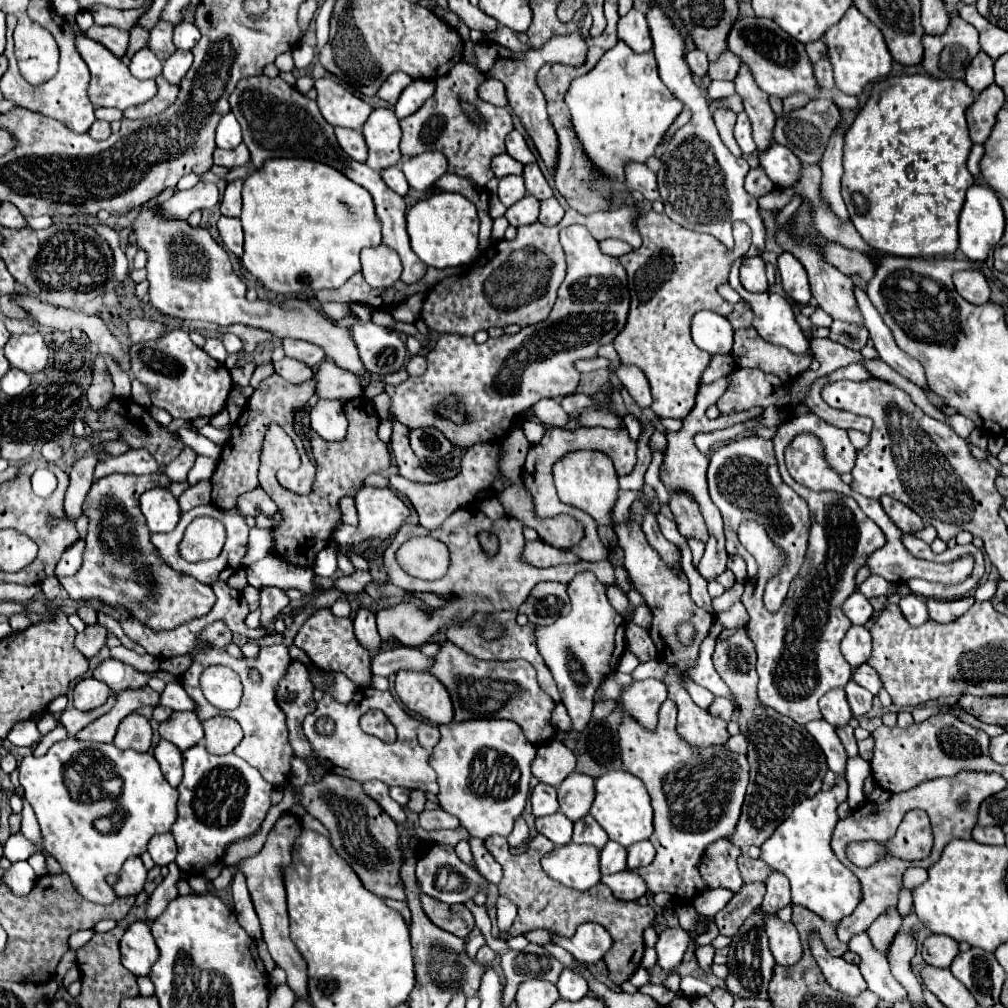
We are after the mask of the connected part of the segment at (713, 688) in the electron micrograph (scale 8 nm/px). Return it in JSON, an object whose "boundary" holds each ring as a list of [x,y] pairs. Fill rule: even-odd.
{"boundary":[[[707,637],[701,643],[699,657],[693,661],[693,665],[687,667],[687,673],[689,673],[689,677],[695,683],[711,691],[713,695],[721,695],[721,697],[731,699],[730,689],[725,685],[721,677],[717,675],[717,671],[713,669],[713,663],[711,663],[711,655],[713,655],[713,647],[715,645],[716,639]]]}

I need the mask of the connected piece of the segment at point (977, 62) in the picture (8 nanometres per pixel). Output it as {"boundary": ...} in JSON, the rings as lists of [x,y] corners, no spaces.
{"boundary":[[[979,51],[977,57],[969,63],[965,73],[965,83],[975,91],[981,93],[985,87],[993,83],[993,59],[987,53]]]}

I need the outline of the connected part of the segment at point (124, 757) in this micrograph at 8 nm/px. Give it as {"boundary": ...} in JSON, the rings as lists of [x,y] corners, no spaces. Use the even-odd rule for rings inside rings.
{"boundary":[[[69,737],[69,739],[65,739],[65,741],[59,741],[59,743],[55,743],[45,755],[41,755],[41,757],[35,757],[35,755],[27,755],[23,761],[21,761],[21,765],[19,765],[19,781],[21,781],[21,787],[23,787],[23,791],[25,791],[25,799],[29,801],[29,805],[33,807],[33,811],[35,811],[35,815],[37,815],[37,821],[39,821],[39,825],[41,825],[41,835],[43,835],[43,841],[45,841],[45,851],[47,853],[51,853],[59,863],[61,863],[61,869],[71,877],[71,883],[73,883],[73,887],[75,887],[75,891],[79,891],[81,893],[81,897],[85,897],[87,901],[93,901],[93,903],[101,903],[101,905],[109,905],[109,903],[113,903],[113,899],[117,897],[115,895],[115,891],[111,889],[111,887],[107,887],[107,875],[113,875],[113,873],[119,873],[119,869],[121,869],[121,865],[123,865],[123,861],[127,859],[127,857],[131,857],[131,855],[141,855],[145,849],[147,849],[147,841],[153,837],[153,835],[157,835],[157,833],[167,833],[169,829],[171,829],[171,825],[175,823],[175,819],[177,819],[177,809],[175,809],[175,805],[177,805],[177,789],[173,789],[169,783],[167,783],[167,779],[163,777],[163,773],[161,773],[161,767],[159,767],[159,763],[155,761],[155,757],[151,755],[151,753],[137,753],[137,751],[121,751],[121,749],[117,749],[115,745],[103,745],[103,743],[93,743],[93,741],[77,741],[77,739],[73,739],[73,737]],[[65,777],[71,777],[71,789],[67,787],[67,783],[65,783]],[[109,777],[117,777],[117,779],[121,779],[121,787],[119,787],[119,791],[113,791],[113,793],[109,793],[109,791],[105,791],[103,789],[103,779],[109,779]]]}

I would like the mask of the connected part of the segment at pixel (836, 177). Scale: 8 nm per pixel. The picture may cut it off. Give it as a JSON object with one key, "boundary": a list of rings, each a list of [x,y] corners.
{"boundary":[[[833,133],[819,165],[823,169],[823,197],[827,197],[827,205],[831,205],[831,209],[835,209],[835,213],[839,213],[843,221],[847,221],[849,213],[841,199],[841,175],[843,175],[841,153],[843,153],[843,133]]]}

